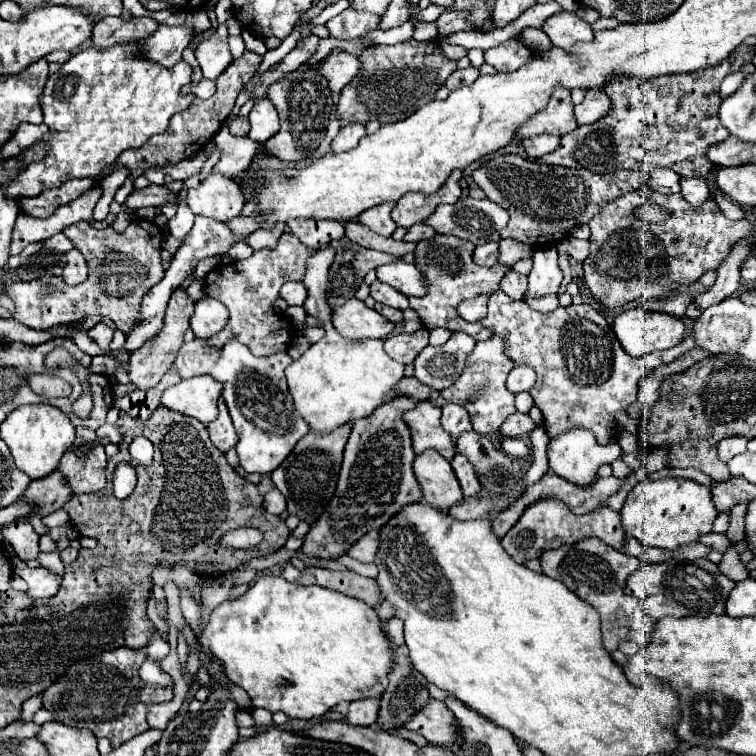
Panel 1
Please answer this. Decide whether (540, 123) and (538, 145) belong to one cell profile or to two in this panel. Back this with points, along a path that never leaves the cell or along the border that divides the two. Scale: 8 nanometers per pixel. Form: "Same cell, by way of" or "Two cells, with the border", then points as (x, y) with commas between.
Two cells, with the border (522, 140), (525, 138), (530, 138), (541, 134), (550, 134), (560, 137)

